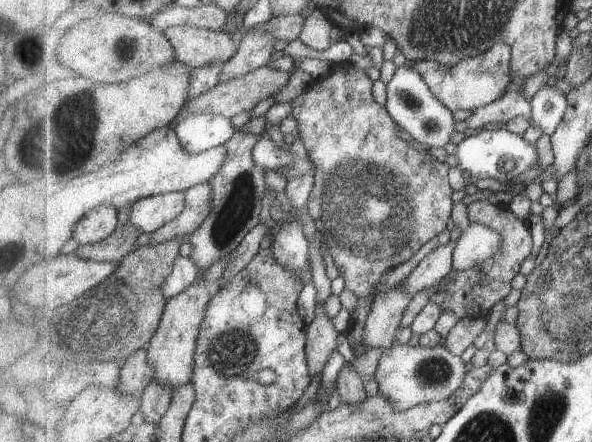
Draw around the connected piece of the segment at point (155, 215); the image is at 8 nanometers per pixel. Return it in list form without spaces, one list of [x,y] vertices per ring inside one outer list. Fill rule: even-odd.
[[[185,192],[140,199],[132,204],[128,221],[143,233],[153,233],[171,223],[186,208]]]

